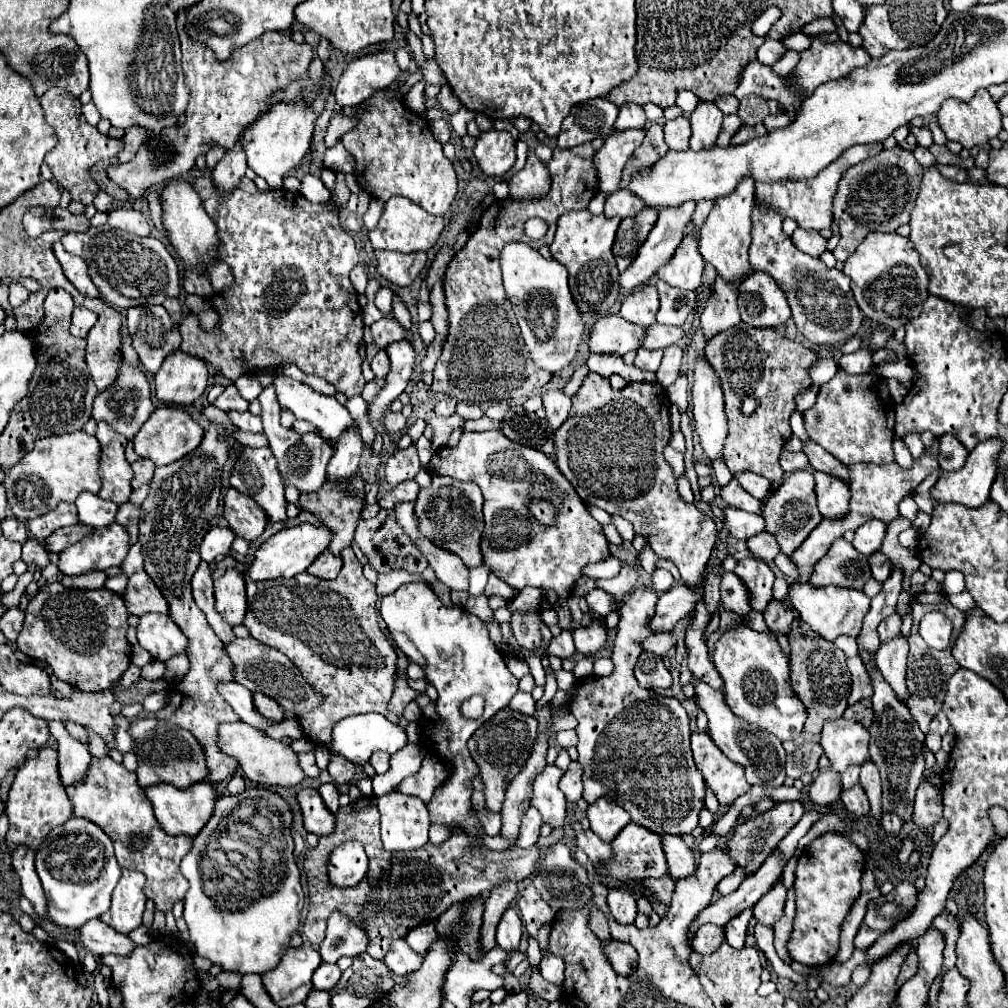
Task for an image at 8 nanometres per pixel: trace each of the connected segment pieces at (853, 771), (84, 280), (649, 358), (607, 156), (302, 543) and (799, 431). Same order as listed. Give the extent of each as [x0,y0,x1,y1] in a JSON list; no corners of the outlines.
[[843,765,861,789],[53,241,99,297],[635,349,663,371],[593,129,645,195],[243,523,329,581],[791,411,809,441]]

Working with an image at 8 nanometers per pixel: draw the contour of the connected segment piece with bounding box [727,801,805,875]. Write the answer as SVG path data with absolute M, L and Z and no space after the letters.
M785 801L785 803L775 803L775 807L767 813L761 813L757 817L747 819L745 823L739 823L735 827L735 835L729 841L727 849L733 855L733 859L737 861L737 865L745 867L747 875L751 875L753 871L757 871L757 867L761 867L761 863L773 853L773 849L777 847L777 843L789 833L789 829L803 817L805 807L801 801Z

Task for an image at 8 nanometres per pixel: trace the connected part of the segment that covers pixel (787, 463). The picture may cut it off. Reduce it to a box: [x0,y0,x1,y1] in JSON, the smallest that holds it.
[781,451,809,471]

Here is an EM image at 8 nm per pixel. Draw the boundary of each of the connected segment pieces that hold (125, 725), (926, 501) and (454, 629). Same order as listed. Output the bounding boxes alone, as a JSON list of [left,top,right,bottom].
[[115,715,135,753],[913,468,943,516],[379,581,519,835]]

